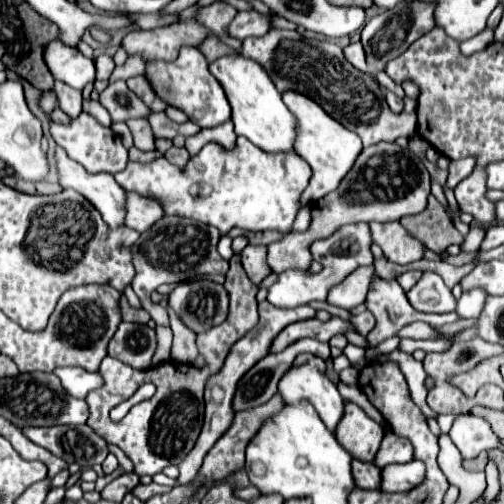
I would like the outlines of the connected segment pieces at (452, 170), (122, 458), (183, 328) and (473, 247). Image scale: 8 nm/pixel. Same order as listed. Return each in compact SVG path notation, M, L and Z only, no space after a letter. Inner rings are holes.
M465 157L461 161L451 161L449 165L449 177L447 177L447 189L453 189L463 177L467 177L475 167L475 159Z
M107 444L107 448L110 453L113 453L116 455L119 461L119 465L124 470L124 472L126 473L133 472L132 461L123 453L123 451L119 447L113 444Z
M167 307L169 311L169 321L173 329L173 347L171 347L171 359L179 363L191 363L197 357L197 347L195 347L195 333Z
M473 225L471 231L469 231L469 235L467 235L467 241L465 241L465 247L469 247L467 251L477 251L477 247L483 241L483 235L485 235L485 229L479 227L479 225Z

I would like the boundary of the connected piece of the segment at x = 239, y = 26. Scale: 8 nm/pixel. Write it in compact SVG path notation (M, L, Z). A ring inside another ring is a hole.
M243 11L243 13L237 13L237 17L229 23L227 33L229 33L229 37L243 41L247 37L261 37L269 29L271 29L271 25L269 25L267 15L261 15L257 11Z

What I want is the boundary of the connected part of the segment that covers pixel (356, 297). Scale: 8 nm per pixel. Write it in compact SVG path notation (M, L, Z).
M357 267L341 283L329 289L327 303L343 307L343 309L353 309L361 305L367 297L371 275L373 275L373 267Z

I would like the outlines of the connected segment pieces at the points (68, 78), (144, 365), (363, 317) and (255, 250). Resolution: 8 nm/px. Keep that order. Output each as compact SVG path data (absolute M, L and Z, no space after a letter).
M53 41L45 47L45 61L55 79L83 91L87 83L95 81L95 65L77 47L67 47Z
M121 323L109 343L109 355L135 369L149 369L157 351L157 333L149 325Z
M365 311L365 313L361 313L361 315L351 317L351 323L357 327L357 331L359 331L361 335L367 335L367 333L373 329L373 325L375 325L375 317L371 315L371 311Z
M247 245L241 251L241 263L243 263L249 279L255 285L261 283L261 279L269 275L267 265L265 265L265 257L267 257L267 249L263 249L263 245Z

